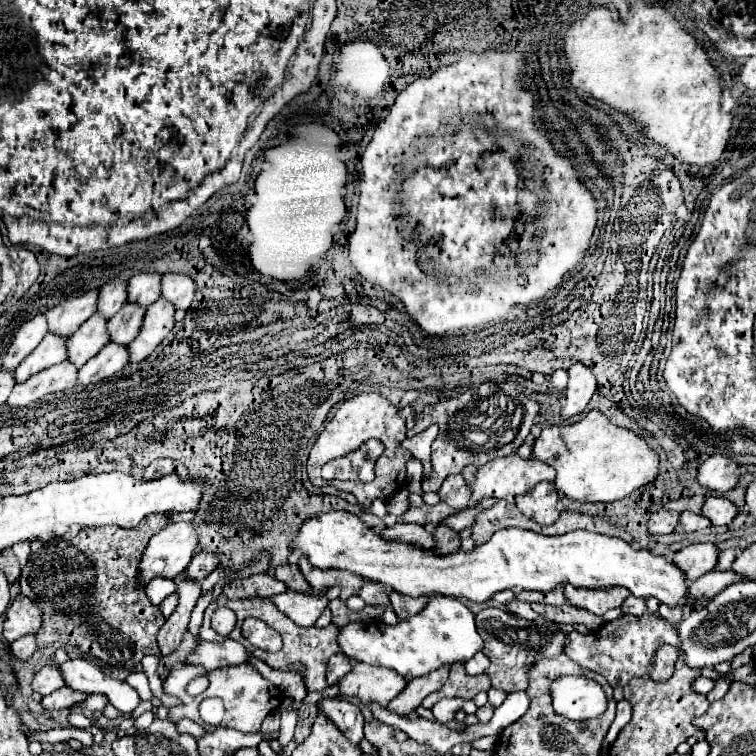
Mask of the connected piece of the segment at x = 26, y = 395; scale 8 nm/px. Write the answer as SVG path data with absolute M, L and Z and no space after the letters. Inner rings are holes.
M70 362L50 366L48 370L36 374L34 378L26 380L24 384L16 384L12 388L12 394L8 396L6 404L10 408L24 408L30 402L36 402L36 400L50 396L54 392L70 390L76 386L77 376L78 369Z

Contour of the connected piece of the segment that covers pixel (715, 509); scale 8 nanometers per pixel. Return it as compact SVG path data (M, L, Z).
M712 496L712 498L706 498L704 506L702 506L702 516L706 516L712 526L724 526L724 524L730 524L732 518L736 516L736 506L726 500L726 498L718 498L718 496Z

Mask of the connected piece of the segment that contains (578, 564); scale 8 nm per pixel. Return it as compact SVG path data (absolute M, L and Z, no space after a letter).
M332 510L322 512L318 516L306 518L292 544L292 552L302 552L308 562L320 570L340 568L348 570L352 574L362 576L364 580L382 582L384 586L390 586L392 590L398 590L406 596L430 596L434 594L446 594L446 596L464 596L474 602L484 602L492 598L500 590L540 590L550 592L560 584L574 584L576 588L610 588L610 586L624 586L630 590L630 594L638 598L658 598L662 604L668 606L688 606L694 608L694 600L686 600L688 586L686 578L678 568L664 560L664 556L652 556L648 550L634 550L628 542L620 538L608 538L586 530L574 530L562 536L542 536L530 530L520 528L504 528L498 530L486 544L476 546L472 552L454 552L450 556L434 556L430 550L420 550L412 544L400 544L400 542L386 542L376 532L372 532L356 514L344 512L344 510Z

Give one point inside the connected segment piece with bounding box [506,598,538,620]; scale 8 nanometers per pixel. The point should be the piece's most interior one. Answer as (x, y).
(522, 609)

